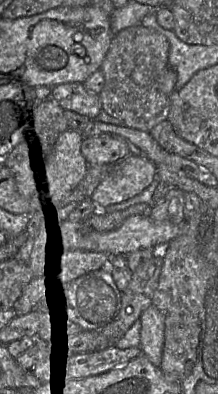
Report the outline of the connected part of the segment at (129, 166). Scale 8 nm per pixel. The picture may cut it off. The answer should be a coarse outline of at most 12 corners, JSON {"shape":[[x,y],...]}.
{"shape":[[147,158],[110,165],[91,200],[104,208],[129,200],[157,177]]}

